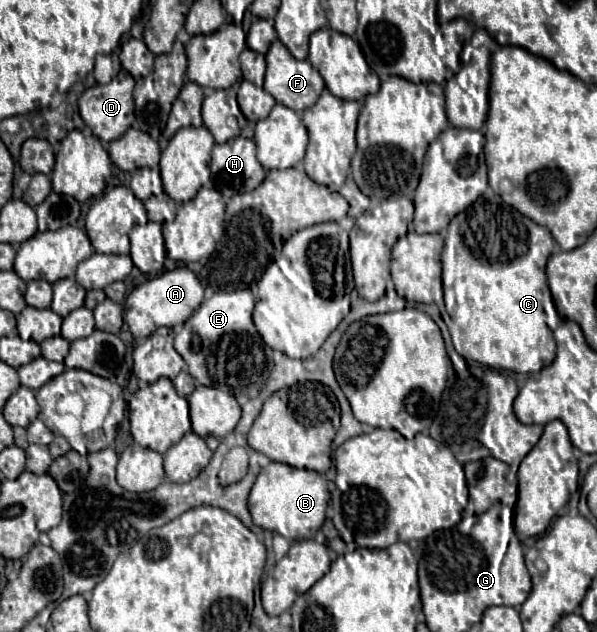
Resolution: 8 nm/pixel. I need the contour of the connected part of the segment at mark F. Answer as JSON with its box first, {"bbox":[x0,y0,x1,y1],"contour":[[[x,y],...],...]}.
{"bbox":[264,39,324,111],"contour":[[[276,39],[270,45],[270,51],[266,53],[266,79],[264,79],[264,89],[282,105],[294,109],[294,111],[304,111],[316,103],[324,89],[324,79],[320,73],[310,65],[310,61],[298,61],[290,55],[290,51]]]}

